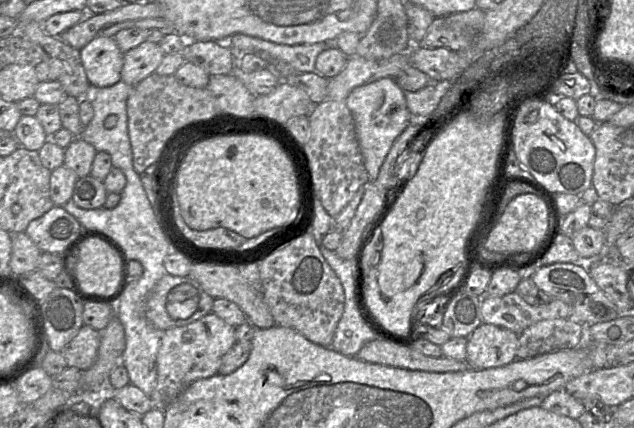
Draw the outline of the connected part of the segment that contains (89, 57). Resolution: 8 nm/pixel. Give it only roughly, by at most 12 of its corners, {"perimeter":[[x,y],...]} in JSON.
{"perimeter":[[113,38],[80,50],[90,85],[121,80],[124,53]]}

